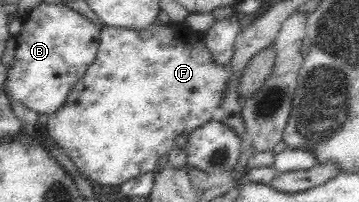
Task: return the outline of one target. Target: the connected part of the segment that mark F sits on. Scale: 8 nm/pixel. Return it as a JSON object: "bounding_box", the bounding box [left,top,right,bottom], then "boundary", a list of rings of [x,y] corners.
{"bounding_box":[47,19,234,185],"boundary":[[[182,19],[168,25],[155,20],[144,30],[102,27],[94,62],[78,79],[58,112],[49,115],[47,127],[52,144],[64,149],[80,174],[96,184],[120,185],[154,172],[161,157],[175,148],[176,137],[212,121],[214,112],[228,95],[228,84],[234,75],[232,63],[218,64],[203,37]]]}

